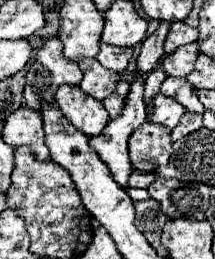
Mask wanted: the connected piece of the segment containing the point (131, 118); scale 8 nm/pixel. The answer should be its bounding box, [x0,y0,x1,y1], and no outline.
[90,73,146,187]

